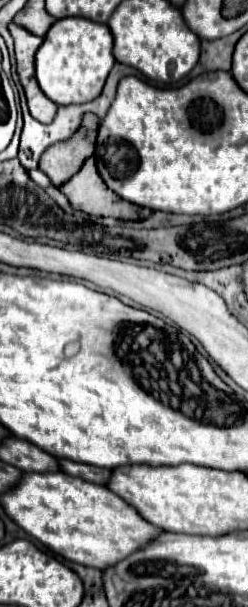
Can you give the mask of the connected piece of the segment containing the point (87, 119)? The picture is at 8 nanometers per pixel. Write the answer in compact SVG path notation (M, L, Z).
M86 113L74 137L66 141L58 141L42 153L40 169L50 177L50 181L56 187L66 183L74 173L80 171L82 163L88 157L92 157L96 133L98 133L98 119L96 115Z

